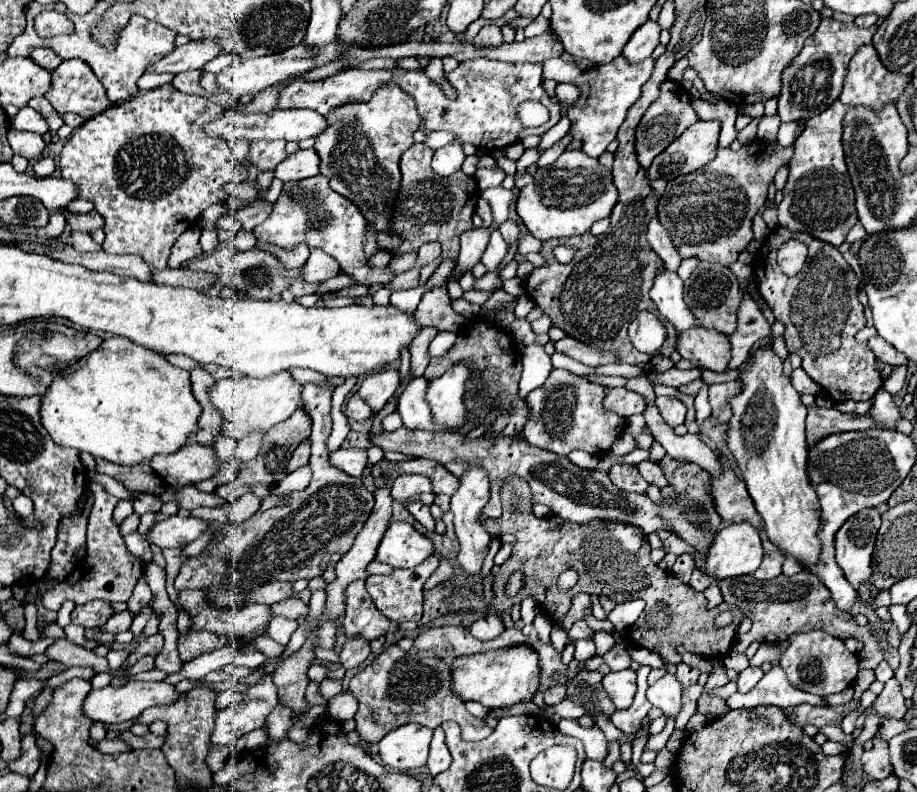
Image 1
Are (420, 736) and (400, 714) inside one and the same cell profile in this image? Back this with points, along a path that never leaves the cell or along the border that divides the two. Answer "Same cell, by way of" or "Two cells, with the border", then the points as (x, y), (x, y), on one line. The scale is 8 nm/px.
Two cells, with the border (379, 744), (379, 741), (387, 733), (407, 723), (418, 723), (420, 726), (429, 727), (429, 729), (433, 730)

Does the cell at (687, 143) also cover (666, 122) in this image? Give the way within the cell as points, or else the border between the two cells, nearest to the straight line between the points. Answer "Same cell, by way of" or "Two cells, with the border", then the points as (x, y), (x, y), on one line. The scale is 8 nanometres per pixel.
Two cells, with the border (646, 172), (651, 163), (653, 163), (653, 159), (663, 153), (677, 137), (680, 137), (700, 118)

